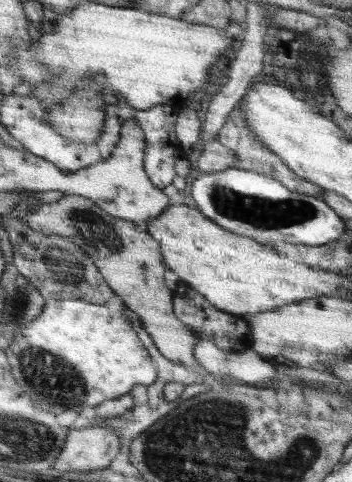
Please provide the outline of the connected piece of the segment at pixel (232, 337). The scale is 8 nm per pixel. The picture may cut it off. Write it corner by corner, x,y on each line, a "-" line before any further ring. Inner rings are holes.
179,282
179,287
175,290
174,304
175,314
179,320
187,325
192,325
193,329
197,330
198,339
211,341
223,353
229,355
229,353
245,352
250,346
251,332
249,332
249,326
247,326
243,314
230,314
217,309
199,292
189,287
189,284

